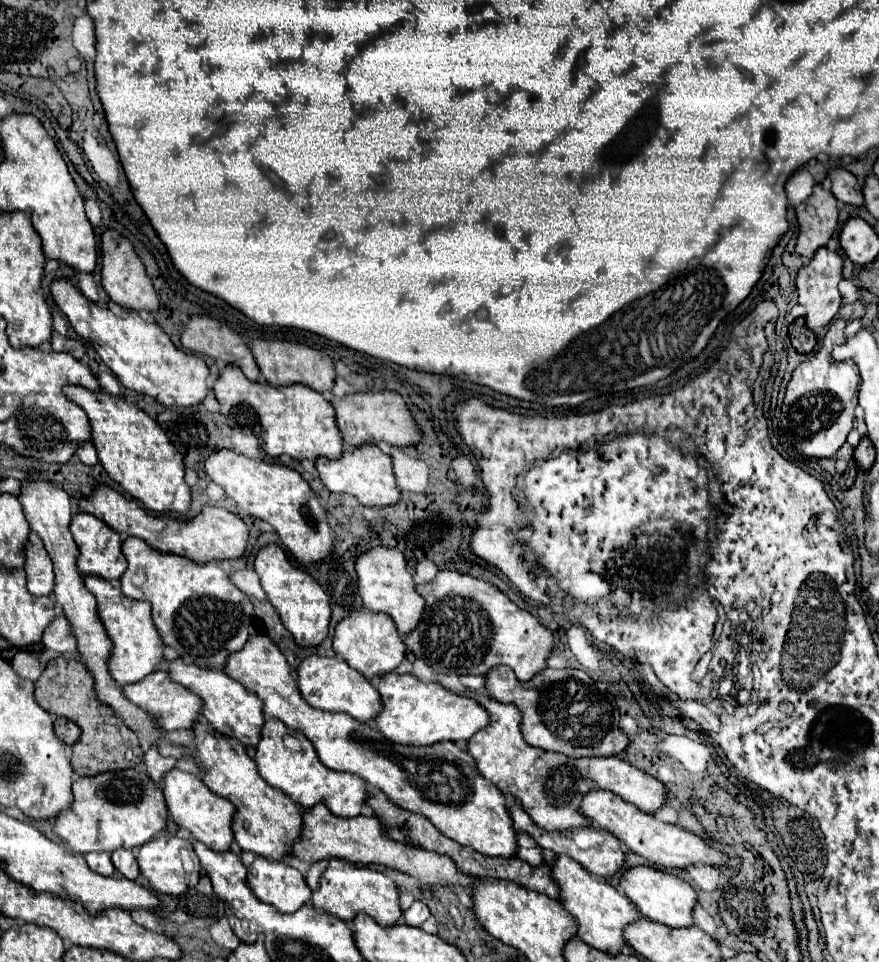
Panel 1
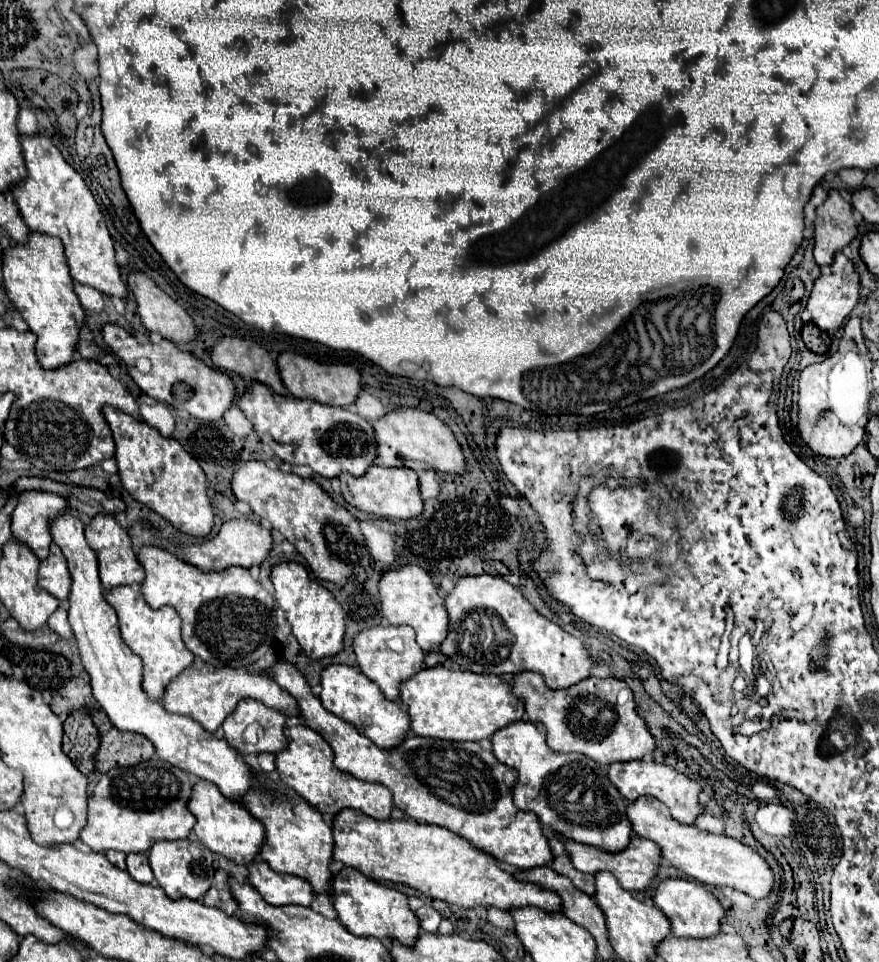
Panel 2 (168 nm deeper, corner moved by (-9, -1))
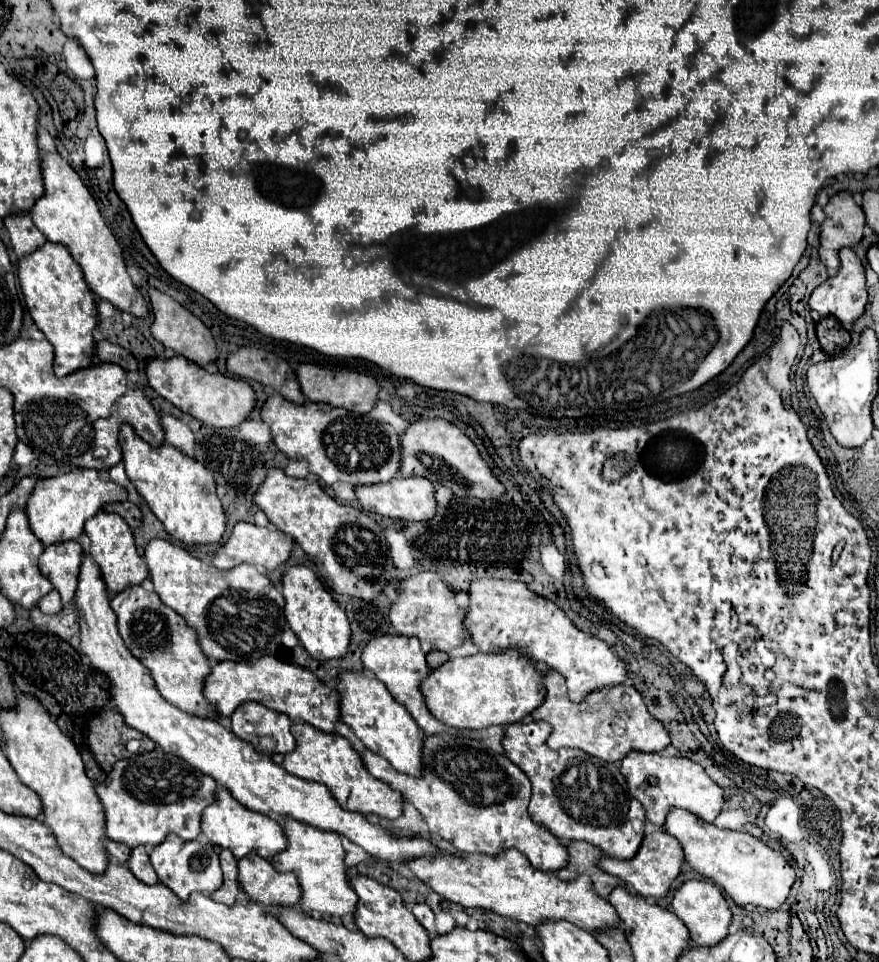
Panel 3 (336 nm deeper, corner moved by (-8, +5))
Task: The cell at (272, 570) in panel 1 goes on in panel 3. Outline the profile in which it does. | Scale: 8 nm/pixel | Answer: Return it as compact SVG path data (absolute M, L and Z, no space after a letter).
M306 565L288 567L282 577L282 587L284 587L282 595L286 601L284 615L286 615L294 635L304 645L304 649L314 659L320 659L320 661L344 657L348 651L348 643L350 643L350 623L348 623L342 607L326 591L326 587L316 577L316 573L312 569L308 569Z

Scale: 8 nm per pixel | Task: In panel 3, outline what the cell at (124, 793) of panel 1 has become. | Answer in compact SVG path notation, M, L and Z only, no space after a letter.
M156 747L150 753L132 755L128 759L118 761L112 767L112 771L108 773L108 777L96 785L96 795L104 807L104 813L106 813L106 837L134 849L138 845L154 847L154 845L162 843L168 833L176 833L184 841L196 839L200 833L202 811L206 809L206 805L210 805L214 801L216 789L218 789L218 785L212 777L202 775L198 769L190 767L180 757L164 753L160 747Z

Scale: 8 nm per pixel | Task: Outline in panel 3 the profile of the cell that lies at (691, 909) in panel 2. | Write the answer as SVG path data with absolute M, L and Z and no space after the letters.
M686 881L682 883L674 895L672 895L672 911L684 921L684 925L690 931L690 939L694 945L716 945L728 935L728 925L730 925L730 909L728 903L722 895L722 891L706 881Z

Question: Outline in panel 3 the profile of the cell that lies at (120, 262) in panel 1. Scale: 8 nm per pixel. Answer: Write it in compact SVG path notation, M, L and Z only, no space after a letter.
M148 289L148 297L150 297L152 315L154 315L150 331L152 331L152 337L156 341L160 341L162 345L174 349L174 353L184 355L186 359L190 359L190 361L194 361L194 363L198 363L202 367L218 357L214 337L198 317L194 317L186 307L182 307L178 301L174 301L170 295L166 295L166 293L158 291L158 289Z

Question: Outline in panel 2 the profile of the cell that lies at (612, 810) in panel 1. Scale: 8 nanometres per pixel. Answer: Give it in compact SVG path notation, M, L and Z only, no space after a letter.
M639 797L639 801L629 803L627 815L633 825L633 833L641 835L643 839L655 841L661 847L663 857L671 861L675 869L681 869L695 881L713 887L729 887L755 899L765 899L771 893L775 885L773 869L753 847L747 847L727 835L713 835L701 831L695 825L675 821L669 809L655 797Z

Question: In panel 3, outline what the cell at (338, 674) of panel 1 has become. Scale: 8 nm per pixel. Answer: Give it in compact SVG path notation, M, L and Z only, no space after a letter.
M342 671L338 675L336 689L340 693L340 717L356 733L356 737L376 755L384 757L396 771L418 777L422 771L422 741L424 735L412 715L394 701L386 685L364 671Z

